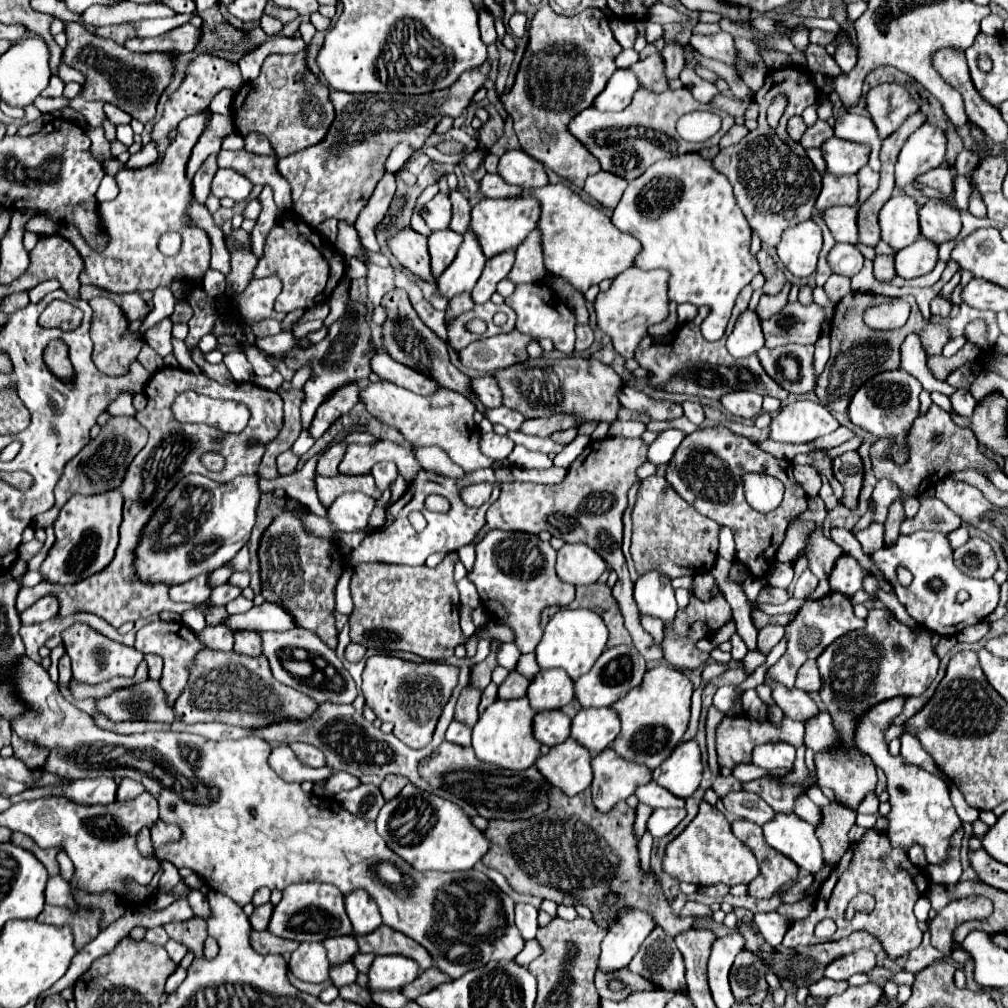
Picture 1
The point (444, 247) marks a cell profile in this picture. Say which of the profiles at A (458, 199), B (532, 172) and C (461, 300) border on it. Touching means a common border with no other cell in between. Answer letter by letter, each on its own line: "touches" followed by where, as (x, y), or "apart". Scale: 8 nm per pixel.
A: touches (455, 231)
B: apart
C: apart

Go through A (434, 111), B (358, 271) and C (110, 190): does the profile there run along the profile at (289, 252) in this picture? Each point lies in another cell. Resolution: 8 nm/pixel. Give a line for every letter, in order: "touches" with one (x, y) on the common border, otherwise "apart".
A: touches (302, 219)
B: touches (344, 267)
C: apart

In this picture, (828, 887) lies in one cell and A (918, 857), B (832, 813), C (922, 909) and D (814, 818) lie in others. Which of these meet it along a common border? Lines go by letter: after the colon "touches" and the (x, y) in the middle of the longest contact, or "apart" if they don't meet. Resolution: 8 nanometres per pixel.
A: touches (913, 862)
B: touches (841, 855)
C: touches (913, 907)
D: apart

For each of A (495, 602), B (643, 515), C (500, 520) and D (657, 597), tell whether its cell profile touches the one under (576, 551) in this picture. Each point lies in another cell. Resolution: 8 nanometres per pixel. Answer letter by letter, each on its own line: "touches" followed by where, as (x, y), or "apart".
A: touches (557, 573)
B: apart
C: touches (591, 548)
D: apart

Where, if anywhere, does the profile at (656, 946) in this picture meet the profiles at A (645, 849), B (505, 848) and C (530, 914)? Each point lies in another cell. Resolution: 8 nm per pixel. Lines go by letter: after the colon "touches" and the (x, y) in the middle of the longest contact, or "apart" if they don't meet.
A: apart
B: touches (665, 930)
C: apart

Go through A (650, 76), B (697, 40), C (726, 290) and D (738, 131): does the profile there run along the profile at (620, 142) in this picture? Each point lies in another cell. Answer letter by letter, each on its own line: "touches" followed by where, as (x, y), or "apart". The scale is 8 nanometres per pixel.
A: touches (654, 90)
B: apart
C: touches (660, 160)
D: touches (724, 134)

